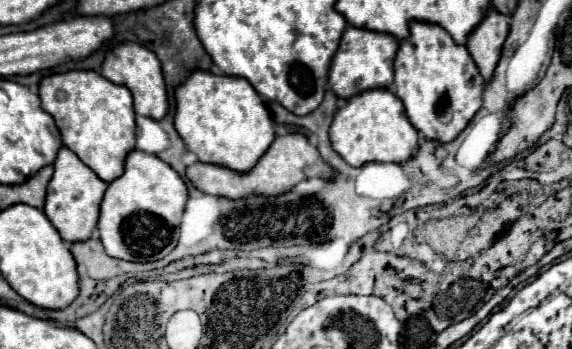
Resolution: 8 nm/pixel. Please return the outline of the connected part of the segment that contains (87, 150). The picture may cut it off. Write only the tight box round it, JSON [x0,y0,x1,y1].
[40,70,136,182]

